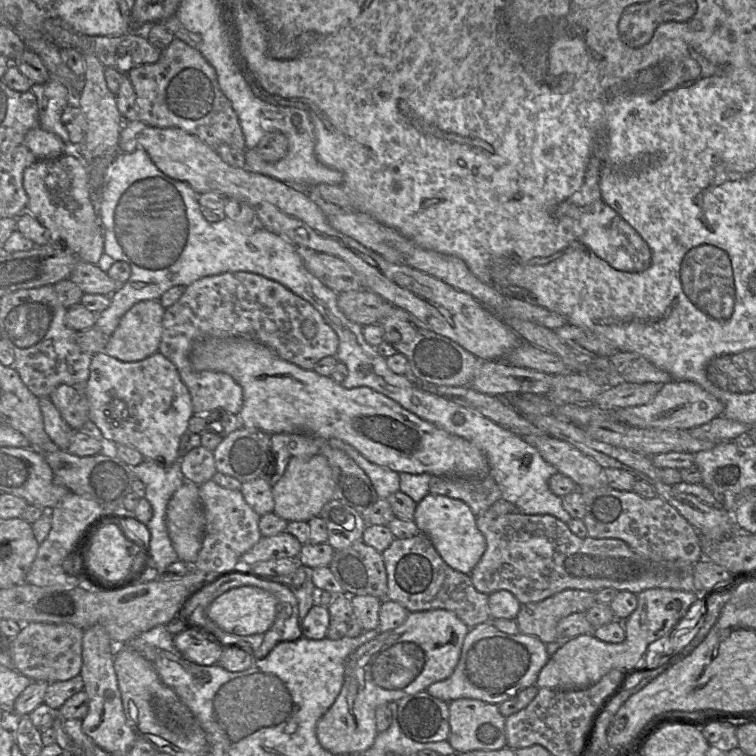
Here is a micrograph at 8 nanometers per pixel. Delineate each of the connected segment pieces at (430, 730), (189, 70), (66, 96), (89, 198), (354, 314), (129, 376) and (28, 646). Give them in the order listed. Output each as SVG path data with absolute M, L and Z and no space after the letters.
M427 691L405 696L397 702L399 723L407 736L422 743L448 740L448 702L431 696Z
M175 38L161 50L155 63L137 66L127 73L137 97L139 118L157 128L180 128L212 148L225 143L246 150L239 118L219 87L214 67L196 49Z
M52 78L43 84L32 85L30 90L37 99L40 127L71 144L68 132L61 122L63 110L72 102L69 90Z
M73 154L39 159L23 172L23 186L28 196L27 211L51 234L52 242L68 247L82 261L104 262L104 228L99 218L86 166Z
M368 289L338 293L337 302L347 318L363 327L373 323L379 324L379 321L394 307L380 295Z
M104 350L93 355L90 364L90 376L85 383L85 393L89 402L89 418L100 429L103 438L109 443L125 444L137 449L145 459L152 459L164 465L171 465L178 459L181 459L181 438L188 432L188 423L194 414L190 393L182 382L176 366L160 352L151 356L133 362L122 362L110 355Z
M25 623L18 635L12 639L14 669L35 681L49 683L69 680L80 675L83 634L83 629L69 623Z

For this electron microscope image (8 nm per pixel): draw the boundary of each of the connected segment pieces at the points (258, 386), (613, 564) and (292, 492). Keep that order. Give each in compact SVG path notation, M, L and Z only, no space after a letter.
M253 338L198 340L190 353L190 363L197 372L226 373L242 387L243 404L238 414L244 427L269 434L306 433L324 440L337 438L398 473L465 478L483 478L490 473L486 455L471 441L423 420L372 388L345 388L330 376L283 360Z
M490 509L477 517L477 527L486 540L486 550L470 573L475 588L490 595L499 590L511 592L521 604L539 602L566 589L597 592L603 588L629 591L634 594L662 588L697 592L694 582L694 564L683 560L656 561L640 555L620 539L579 538L568 525L552 515L509 513L499 515Z
M325 456L292 457L279 481L273 485L274 513L291 521L309 521L320 515L324 506L335 497L331 468Z

